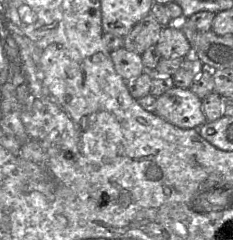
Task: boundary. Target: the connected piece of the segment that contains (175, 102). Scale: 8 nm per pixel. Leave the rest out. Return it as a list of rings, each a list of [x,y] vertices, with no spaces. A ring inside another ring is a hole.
[[[172,87],[156,97],[155,114],[181,129],[198,129],[206,123],[201,100],[189,88]]]

